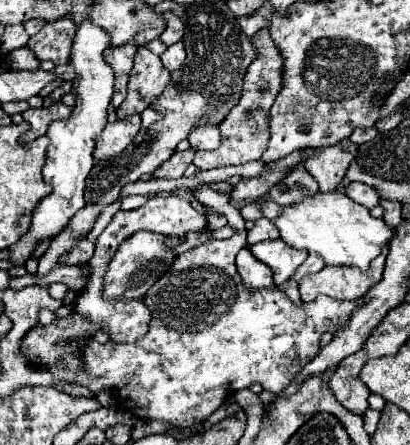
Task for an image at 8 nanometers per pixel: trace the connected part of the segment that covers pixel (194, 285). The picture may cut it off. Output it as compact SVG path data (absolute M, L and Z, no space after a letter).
M198 184L194 192L202 206L226 216L228 224L238 228L238 234L228 240L214 240L208 246L196 246L176 258L172 270L168 270L168 274L164 274L160 282L156 282L156 286L152 286L152 290L148 290L142 298L152 310L150 330L144 338L132 344L116 344L110 340L100 344L90 338L72 338L66 346L80 358L82 368L78 372L64 370L58 364L48 368L48 372L60 382L84 386L94 396L106 388L114 390L122 408L142 420L168 420L180 428L206 420L224 402L224 398L242 388L250 388L252 384L260 384L272 394L282 390L288 378L292 378L296 370L320 352L320 336L324 332L334 334L340 326L344 326L348 314L360 306L360 302L336 302L332 298L318 298L316 302L296 306L278 288L264 290L264 294L248 292L236 270L236 254L246 246L246 230L240 210L230 204L230 194L212 188L212 184Z

